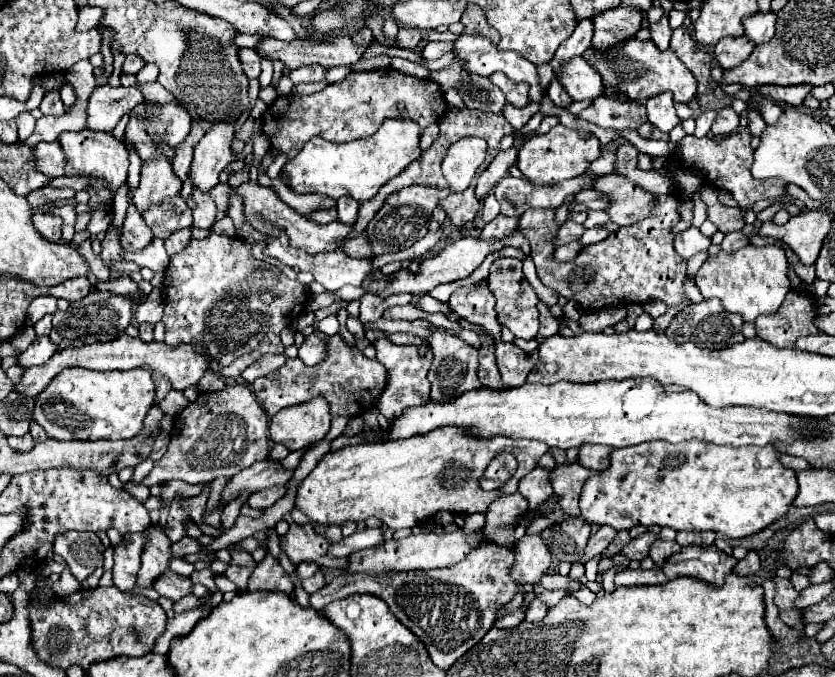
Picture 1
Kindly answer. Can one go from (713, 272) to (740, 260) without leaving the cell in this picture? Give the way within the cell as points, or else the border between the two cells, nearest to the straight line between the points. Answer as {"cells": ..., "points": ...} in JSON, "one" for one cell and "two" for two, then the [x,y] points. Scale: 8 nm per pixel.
{"cells":"one","points":[[726,266]]}

